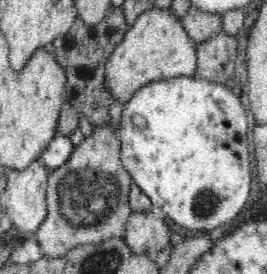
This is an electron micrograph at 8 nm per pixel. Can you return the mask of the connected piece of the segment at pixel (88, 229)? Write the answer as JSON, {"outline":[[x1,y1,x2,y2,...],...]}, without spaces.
{"outline":[[109,127,95,129,72,155,57,169,48,173,47,213,36,228,33,239,44,256,59,257,83,243,99,244,113,237,123,237,129,216,132,177,121,163,120,139]]}

